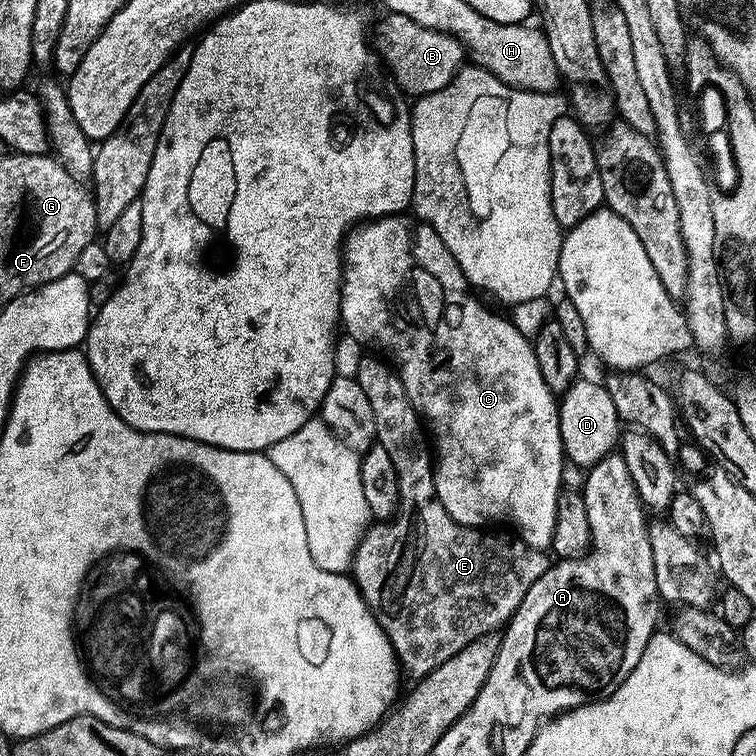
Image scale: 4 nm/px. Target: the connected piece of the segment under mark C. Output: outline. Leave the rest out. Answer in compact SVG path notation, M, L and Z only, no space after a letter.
M404 214L382 216L379 220L361 223L355 230L349 232L345 239L340 281L340 318L343 331L348 331L360 344L376 344L375 351L387 357L400 373L406 394L417 412L429 425L433 424L430 432L434 437L438 455L434 460L432 486L434 495L442 502L446 514L450 514L454 522L467 528L483 529L488 526L484 524L500 524L503 520L508 524L517 524L520 527L518 529L520 539L535 548L548 550L551 549L554 538L555 518L558 515L558 502L562 491L560 483L564 480L564 466L566 467L562 434L559 432L558 400L546 386L542 378L542 370L538 370L538 358L533 341L517 330L511 319L504 317L503 320L502 317L495 316L494 313L483 308L471 294L473 295L468 279L462 274L458 262L450 254L450 250L446 250L442 238L438 238L438 234L429 224L417 223L412 218L407 220Z

